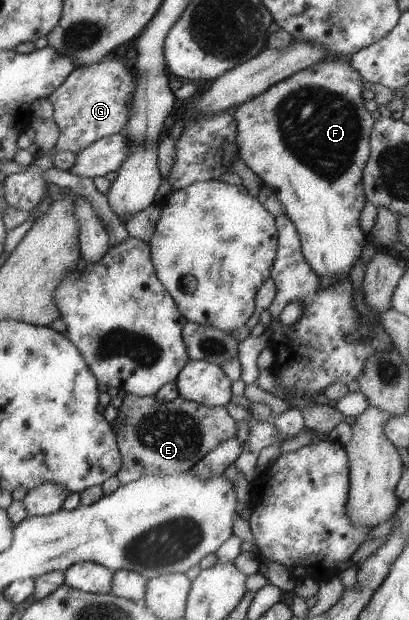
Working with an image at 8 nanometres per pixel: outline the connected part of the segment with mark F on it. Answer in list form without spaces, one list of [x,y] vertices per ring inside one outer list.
[[[320,60],[243,101],[232,116],[239,145],[238,158],[261,178],[262,185],[273,189],[283,205],[284,215],[295,227],[305,263],[319,279],[334,278],[331,285],[348,279],[351,267],[366,244],[365,235],[359,229],[359,211],[366,201],[361,169],[369,156],[369,133],[374,120],[363,106],[363,83],[349,67],[349,60]]]

